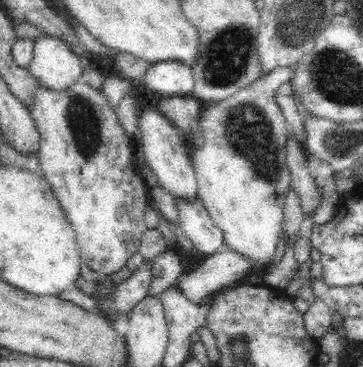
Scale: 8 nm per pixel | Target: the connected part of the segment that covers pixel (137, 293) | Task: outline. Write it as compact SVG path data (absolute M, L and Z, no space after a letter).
M143 261L141 266L134 270L126 279L116 285L115 292L111 300L95 298L97 304L101 306L101 315L108 317L109 312L125 312L130 310L148 295L148 288L152 277L153 261Z

